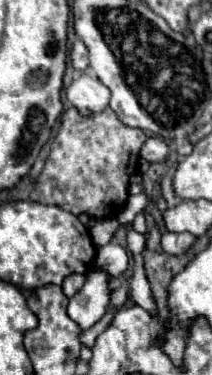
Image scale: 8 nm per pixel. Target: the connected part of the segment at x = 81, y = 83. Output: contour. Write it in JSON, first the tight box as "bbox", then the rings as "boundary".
{"bbox":[66,74,110,114],"boundary":[[[82,74],[66,88],[66,98],[82,110],[82,114],[96,114],[108,106],[110,90],[92,74]]]}

